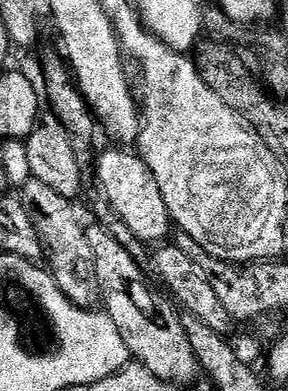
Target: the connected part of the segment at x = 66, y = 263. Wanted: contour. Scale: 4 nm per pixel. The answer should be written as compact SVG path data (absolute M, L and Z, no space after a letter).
M29 176L19 186L18 196L26 215L30 215L30 223L36 225L36 235L46 246L47 264L56 279L56 286L74 303L83 309L92 309L101 300L100 284L96 282L96 271L89 260L90 242L85 226L80 226L80 217L76 214L73 198L58 195L51 187L46 187L37 177Z

